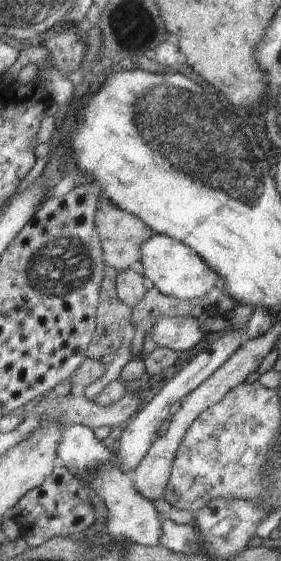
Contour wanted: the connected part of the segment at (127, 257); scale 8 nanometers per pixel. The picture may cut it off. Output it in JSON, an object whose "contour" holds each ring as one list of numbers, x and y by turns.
{"contour":[[101,194,99,208,97,208,97,214,95,214,95,228,97,228,97,234,101,237,107,265,115,267,118,271,140,268,143,244,147,240,151,240,151,236,155,233,148,224,145,224,144,220,141,220,141,217,119,208,116,204,113,204,112,200]]}

